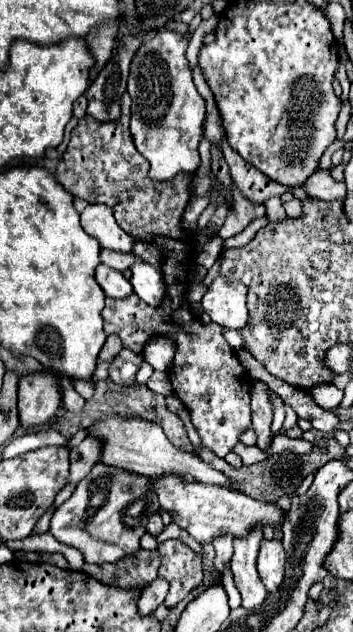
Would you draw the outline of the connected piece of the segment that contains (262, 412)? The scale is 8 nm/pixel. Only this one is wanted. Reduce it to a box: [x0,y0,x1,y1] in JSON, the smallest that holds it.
[251,382,273,452]

